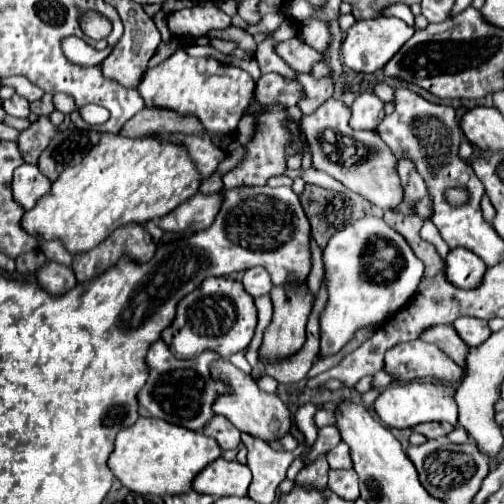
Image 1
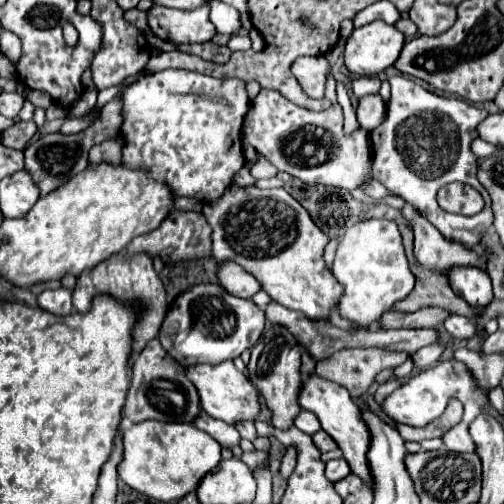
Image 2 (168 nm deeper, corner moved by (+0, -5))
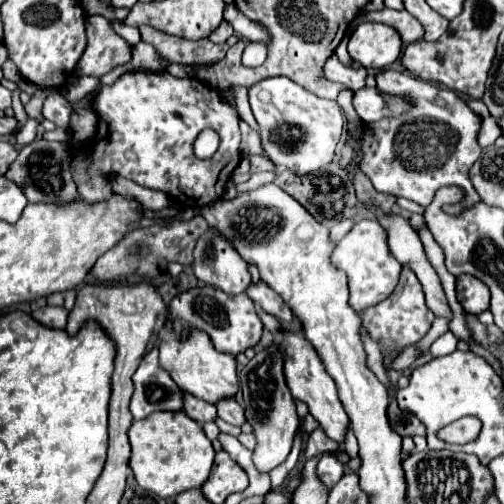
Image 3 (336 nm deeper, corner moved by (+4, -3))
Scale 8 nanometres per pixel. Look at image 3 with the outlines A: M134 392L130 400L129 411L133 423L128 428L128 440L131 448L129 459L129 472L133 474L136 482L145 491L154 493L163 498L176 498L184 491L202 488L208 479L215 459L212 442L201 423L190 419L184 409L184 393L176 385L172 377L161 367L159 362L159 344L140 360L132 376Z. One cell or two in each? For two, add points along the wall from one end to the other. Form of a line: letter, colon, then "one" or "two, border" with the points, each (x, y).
A: two, border (184, 412), (158, 410), (133, 420)

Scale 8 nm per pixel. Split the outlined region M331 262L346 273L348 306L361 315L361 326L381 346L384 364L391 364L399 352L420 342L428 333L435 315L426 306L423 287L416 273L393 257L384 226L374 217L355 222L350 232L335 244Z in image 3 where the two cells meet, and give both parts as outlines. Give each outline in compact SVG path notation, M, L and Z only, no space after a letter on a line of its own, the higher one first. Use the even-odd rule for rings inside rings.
M374 217L357 220L350 232L335 244L331 254L332 266L344 271L349 288L348 306L359 315L378 305L394 291L403 266L393 257L386 242L384 226Z
M404 265L399 283L390 297L366 309L361 315L361 326L381 346L384 364L391 364L399 352L420 342L430 330L434 319L434 313L426 306L424 290L416 273L413 273L409 266Z

